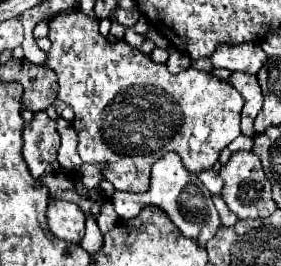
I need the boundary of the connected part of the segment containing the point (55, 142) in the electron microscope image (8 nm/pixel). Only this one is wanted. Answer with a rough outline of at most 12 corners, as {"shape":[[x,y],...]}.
{"shape":[[37,112],[23,128],[23,158],[39,180],[59,170],[55,120]]}

